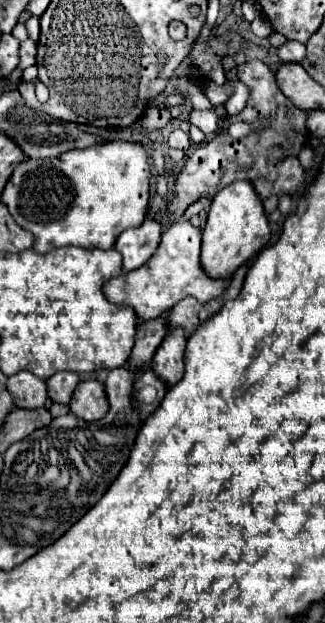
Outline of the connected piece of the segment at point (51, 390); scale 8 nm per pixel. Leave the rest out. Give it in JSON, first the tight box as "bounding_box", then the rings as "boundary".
{"bounding_box":[47,372,79,404],"boundary":[[[59,372],[47,380],[47,394],[57,404],[69,404],[77,384],[79,384],[79,376],[75,372]]]}

